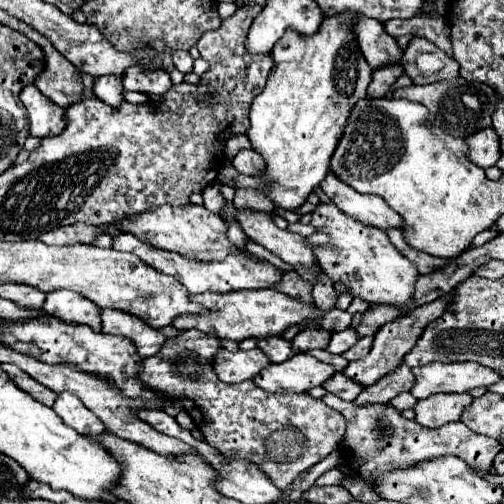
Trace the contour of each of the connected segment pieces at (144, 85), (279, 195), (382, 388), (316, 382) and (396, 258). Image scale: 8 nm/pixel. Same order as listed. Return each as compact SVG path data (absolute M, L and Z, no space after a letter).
M130 70L126 78L122 78L126 90L142 92L142 94L166 94L172 88L172 80L166 72L162 74L138 74L138 70Z
M338 14L338 18L324 18L314 38L284 34L278 46L272 50L274 68L268 76L268 82L250 106L250 128L246 136L252 144L252 150L256 150L266 164L264 172L260 174L266 184L260 188L260 192L280 210L298 210L312 194L312 190L326 178L330 154L338 144L338 134L342 134L346 114L350 114L354 102L366 96L372 68L362 58L354 36L350 34L350 16L352 14Z
M402 364L396 370L388 372L386 376L382 376L376 384L368 386L362 390L362 394L354 400L358 404L388 404L394 396L398 396L400 392L406 392L414 386L414 374L412 368Z
M296 354L282 364L270 364L254 382L266 392L310 392L336 374L332 364L324 364L308 354Z
M320 204L312 212L310 224L330 236L330 242L326 246L318 246L314 254L334 284L344 284L354 298L362 298L368 304L394 306L400 316L412 314L416 308L416 280L420 274L416 266L392 246L386 232L372 226L362 226L362 222L342 214L334 204Z

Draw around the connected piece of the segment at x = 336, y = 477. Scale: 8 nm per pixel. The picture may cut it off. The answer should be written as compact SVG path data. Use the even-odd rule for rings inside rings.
M334 468L334 470L324 472L324 474L316 480L316 484L320 484L320 486L324 486L324 484L340 484L342 480L344 480L344 472L342 472L340 468Z

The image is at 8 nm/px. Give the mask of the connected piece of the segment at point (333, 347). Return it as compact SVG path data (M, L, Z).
M346 328L342 332L334 332L327 350L332 354L343 354L358 342L358 334L354 328Z

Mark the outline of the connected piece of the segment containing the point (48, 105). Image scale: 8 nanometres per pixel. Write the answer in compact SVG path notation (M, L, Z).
M26 86L20 92L20 100L28 112L30 136L48 138L58 136L64 130L64 110L42 96L36 86Z

